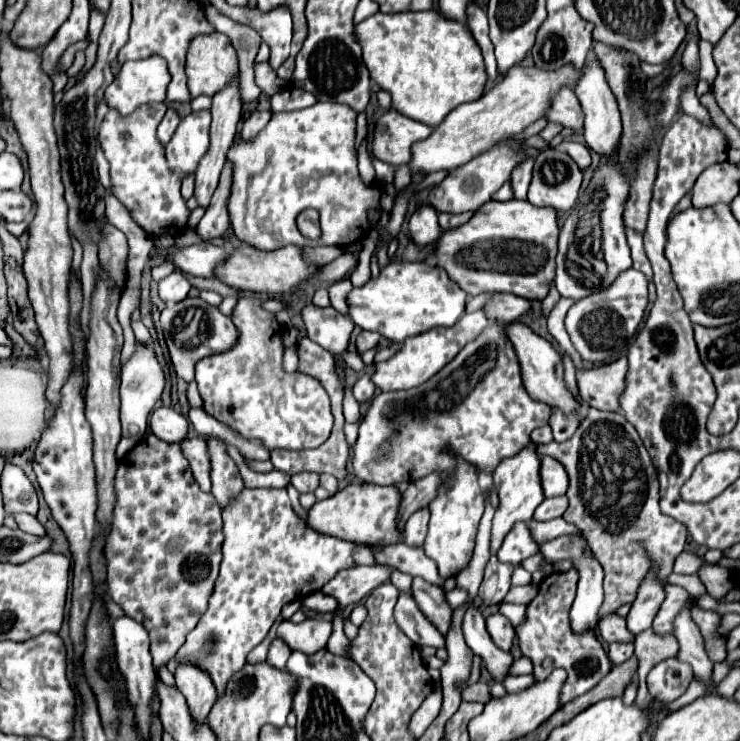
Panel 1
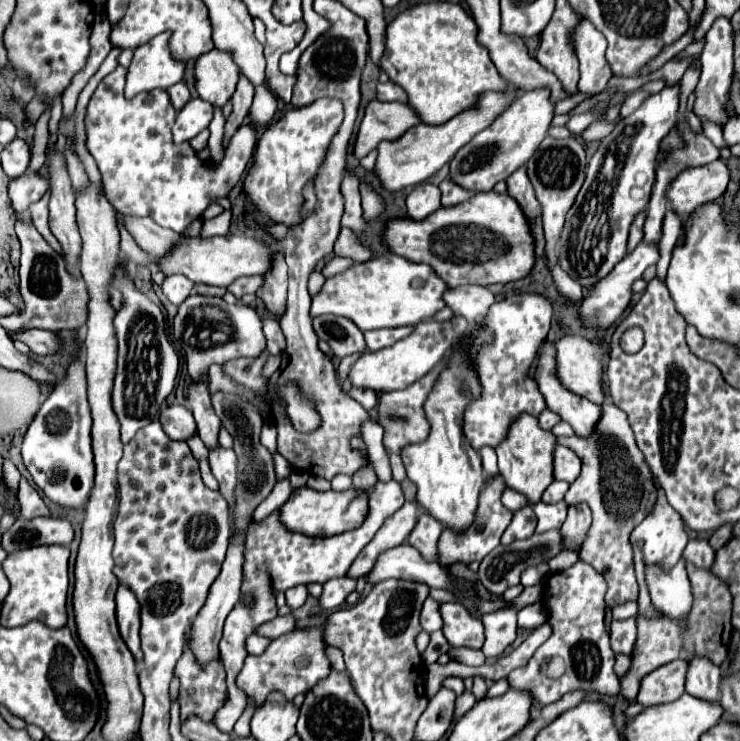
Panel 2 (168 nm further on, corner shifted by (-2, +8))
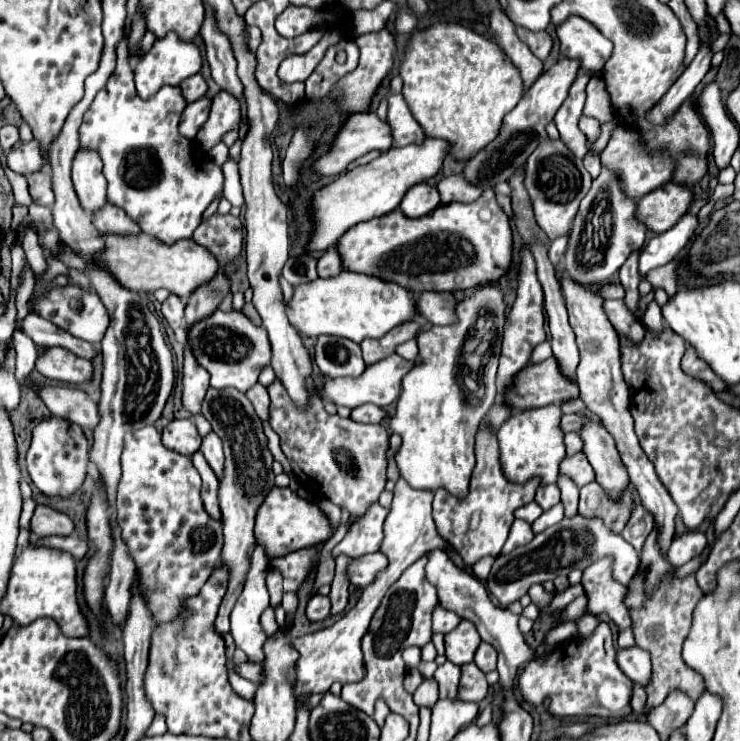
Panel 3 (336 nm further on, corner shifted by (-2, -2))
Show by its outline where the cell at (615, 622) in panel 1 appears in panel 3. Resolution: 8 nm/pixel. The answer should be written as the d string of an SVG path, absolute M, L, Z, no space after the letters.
M631 647L631 649L619 649L617 651L617 663L621 671L633 681L643 687L649 685L651 679L651 661L649 653L641 647Z

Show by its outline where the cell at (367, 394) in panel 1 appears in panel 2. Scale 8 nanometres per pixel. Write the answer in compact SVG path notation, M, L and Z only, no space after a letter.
M351 387L351 391L349 391L349 395L355 399L355 401L359 401L367 411L369 409L373 409L375 405L377 405L377 393L373 391L373 389L361 389L361 387Z

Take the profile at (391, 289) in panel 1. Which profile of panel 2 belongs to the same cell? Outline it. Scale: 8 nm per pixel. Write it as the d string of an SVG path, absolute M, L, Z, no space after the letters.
M391 253L353 265L345 273L327 279L321 293L313 297L311 317L325 313L343 315L349 317L361 331L405 325L415 327L445 307L443 293L447 289L447 283L441 281L429 265L413 263Z

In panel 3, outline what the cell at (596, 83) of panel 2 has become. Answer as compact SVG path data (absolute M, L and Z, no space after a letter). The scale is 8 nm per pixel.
M573 15L557 27L561 41L561 55L581 59L581 69L601 75L605 59L611 55L611 41L589 21Z

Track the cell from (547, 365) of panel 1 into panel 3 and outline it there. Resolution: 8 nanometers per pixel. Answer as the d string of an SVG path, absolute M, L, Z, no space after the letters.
M589 421L589 427L579 435L583 439L583 453L595 469L595 481L607 491L609 499L619 501L629 487L629 475L617 453L613 437L605 427L593 421Z

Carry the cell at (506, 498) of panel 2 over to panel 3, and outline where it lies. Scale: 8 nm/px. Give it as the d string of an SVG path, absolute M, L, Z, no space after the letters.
M533 501L533 503L527 503L525 507L519 507L519 509L515 511L515 517L517 517L517 519L523 519L523 521L527 521L527 523L533 523L541 513L543 513L543 509Z

